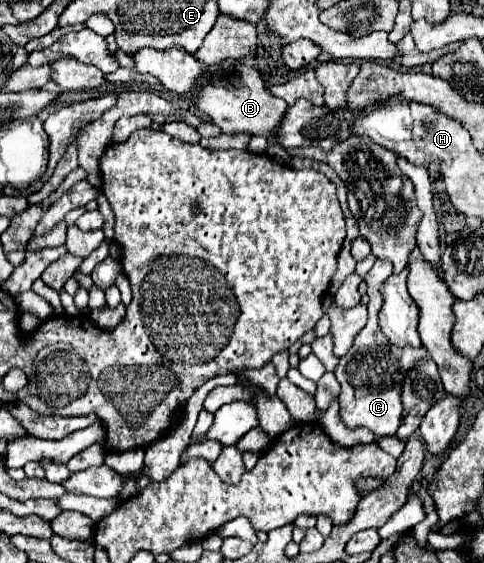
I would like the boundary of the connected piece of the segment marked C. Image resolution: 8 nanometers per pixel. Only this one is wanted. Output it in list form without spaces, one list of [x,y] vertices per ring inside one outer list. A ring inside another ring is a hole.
[[[376,261],[374,267],[368,271],[364,281],[368,283],[368,323],[366,327],[356,335],[354,345],[350,351],[340,359],[334,375],[338,383],[342,385],[338,403],[340,403],[340,417],[346,427],[368,427],[378,439],[386,435],[394,435],[400,417],[402,417],[402,401],[400,401],[400,389],[406,369],[412,369],[420,359],[428,357],[426,349],[410,349],[410,347],[396,347],[392,345],[378,327],[378,311],[382,309],[382,293],[380,287],[386,281],[386,277],[392,275],[392,263],[390,261]],[[388,371],[388,385],[380,385],[382,375]]]

